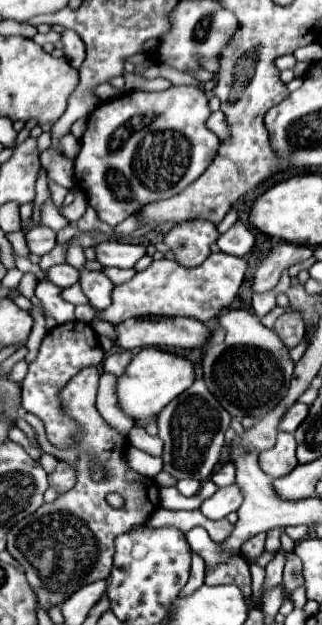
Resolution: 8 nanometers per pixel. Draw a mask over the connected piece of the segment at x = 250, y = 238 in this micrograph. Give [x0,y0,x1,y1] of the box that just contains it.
[217,221,255,257]

